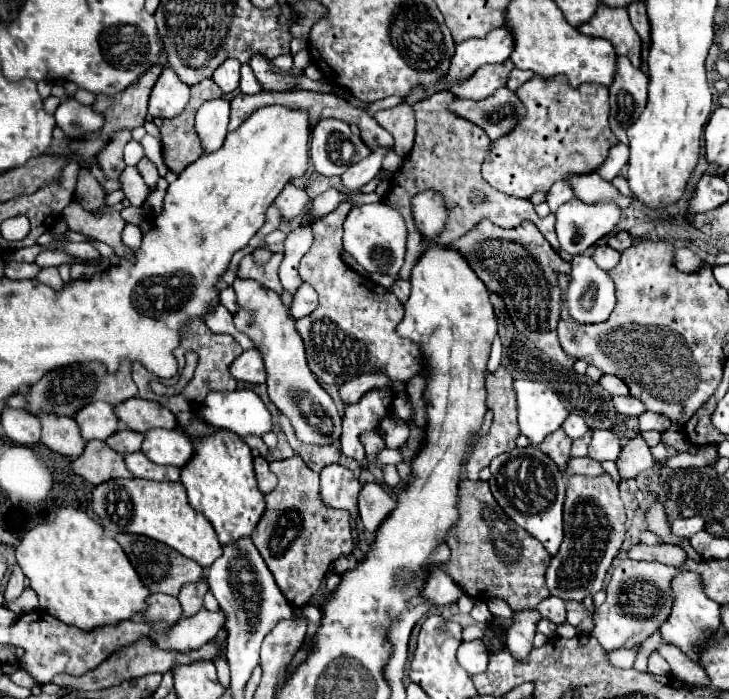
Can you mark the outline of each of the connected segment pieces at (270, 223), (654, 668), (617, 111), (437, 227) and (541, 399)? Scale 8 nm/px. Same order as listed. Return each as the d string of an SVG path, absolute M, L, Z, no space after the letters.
M271 205L271 207L267 209L267 219L265 219L265 225L263 225L261 231L259 231L259 237L265 237L265 235L269 235L271 231L275 231L275 229L279 227L279 223L281 223L281 213L279 213L279 209L277 209L275 205Z
M651 653L649 657L649 671L653 675L669 675L669 663L659 655L659 653Z
M629 57L617 59L617 75L609 87L611 101L611 131L621 143L627 145L627 129L639 119L647 105L649 75L633 67Z
M423 191L413 197L413 215L415 223L427 239L435 241L439 233L445 229L445 221L449 211L443 205L443 197L435 191Z
M515 381L515 391L521 433L535 445L539 445L547 433L555 433L569 417L565 403L543 383Z

